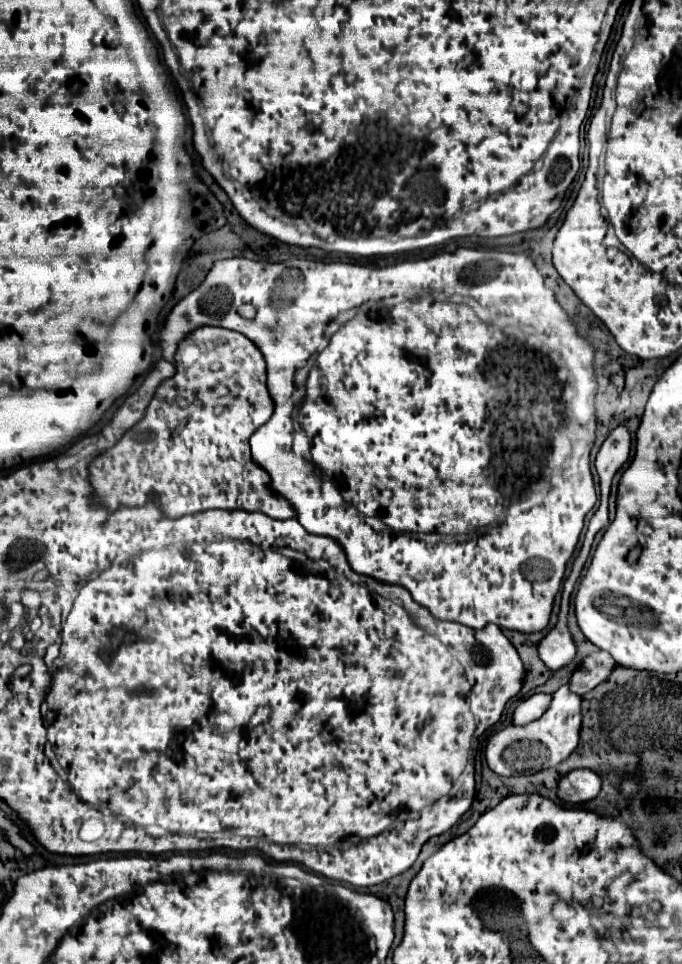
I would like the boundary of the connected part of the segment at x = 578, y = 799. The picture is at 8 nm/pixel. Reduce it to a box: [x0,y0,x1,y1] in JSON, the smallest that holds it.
[558,768,602,804]

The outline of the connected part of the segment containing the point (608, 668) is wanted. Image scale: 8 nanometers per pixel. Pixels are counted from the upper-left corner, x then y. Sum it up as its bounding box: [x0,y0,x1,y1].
[570,650,616,696]

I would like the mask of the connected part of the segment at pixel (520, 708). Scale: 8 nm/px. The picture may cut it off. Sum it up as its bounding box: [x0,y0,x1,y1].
[514,694,552,726]

